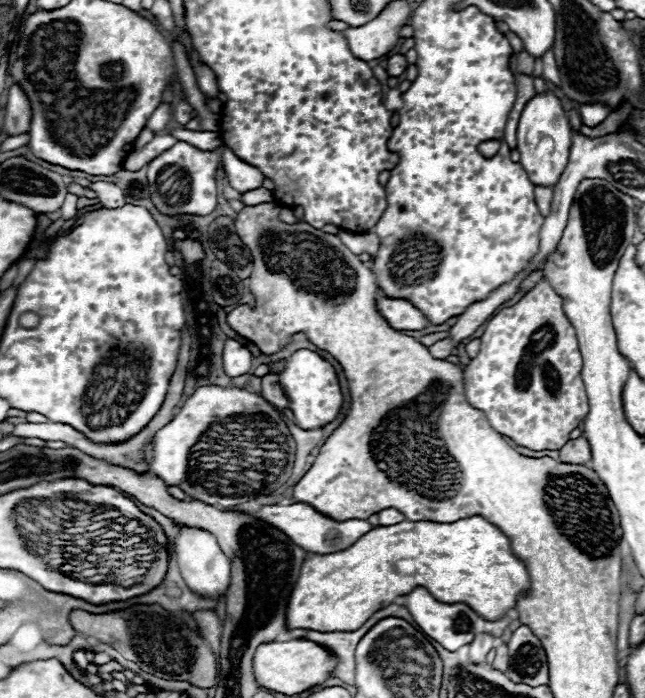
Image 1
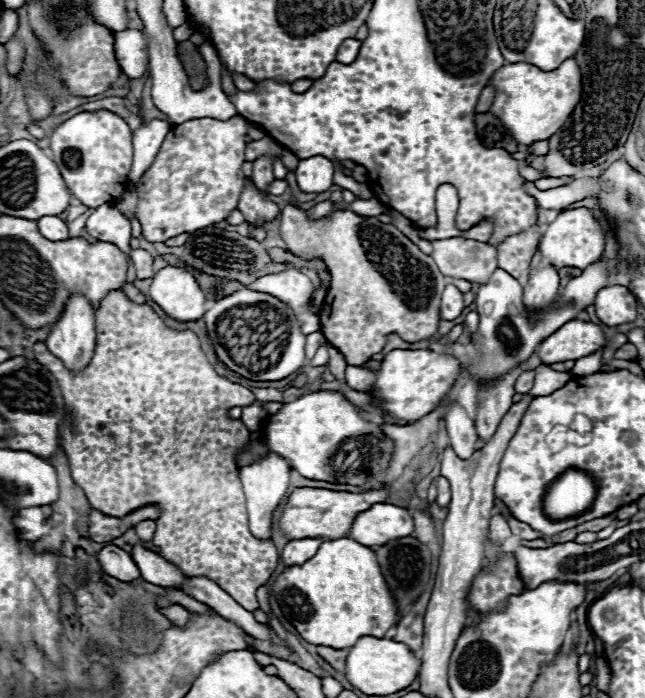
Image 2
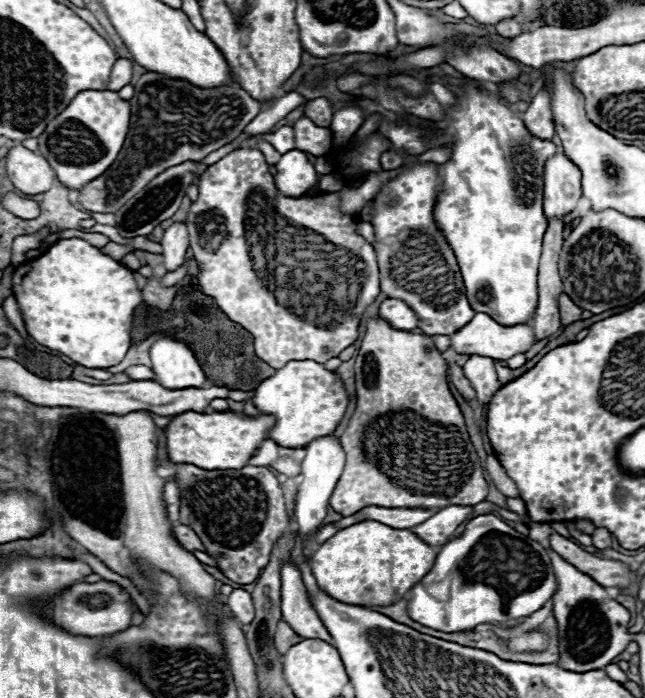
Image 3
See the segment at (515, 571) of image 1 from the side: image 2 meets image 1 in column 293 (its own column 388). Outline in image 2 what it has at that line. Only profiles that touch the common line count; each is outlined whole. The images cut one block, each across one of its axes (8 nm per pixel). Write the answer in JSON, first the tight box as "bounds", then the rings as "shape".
{"bounds":[272,538,396,648],"shape":[[[338,538],[324,542],[314,558],[298,566],[288,566],[272,584],[282,614],[298,634],[316,646],[350,648],[362,636],[382,638],[396,624],[396,604],[380,572],[372,548]]]}

